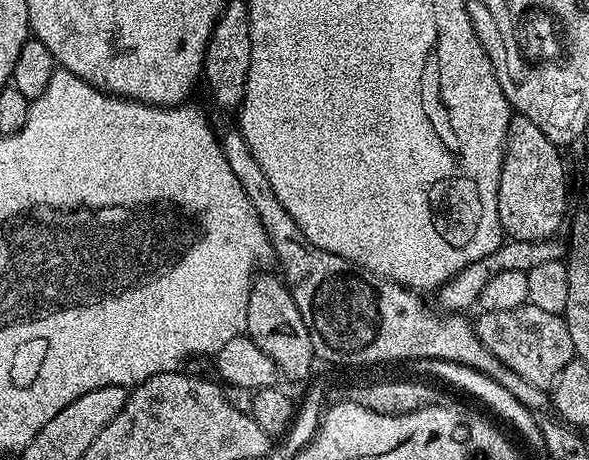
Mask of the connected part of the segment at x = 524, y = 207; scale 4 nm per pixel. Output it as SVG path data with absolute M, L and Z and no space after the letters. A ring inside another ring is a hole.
M515 114L507 125L503 163L497 188L497 216L508 239L538 242L564 229L567 210L567 170L563 167L560 147L554 146L523 114Z

